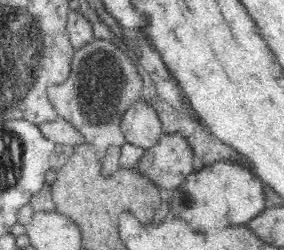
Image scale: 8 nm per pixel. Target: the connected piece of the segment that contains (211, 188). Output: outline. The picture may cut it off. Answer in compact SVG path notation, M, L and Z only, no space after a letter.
M214 162L190 173L182 185L169 191L169 215L188 223L192 230L210 232L226 224L246 225L264 210L265 196L256 173L244 166Z

